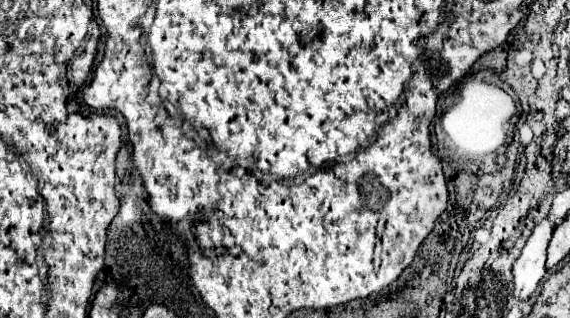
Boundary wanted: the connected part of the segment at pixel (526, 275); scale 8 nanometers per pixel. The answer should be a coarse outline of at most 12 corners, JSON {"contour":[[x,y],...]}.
{"contour":[[534,227],[512,267],[512,295],[526,301],[546,275],[554,227]]}

